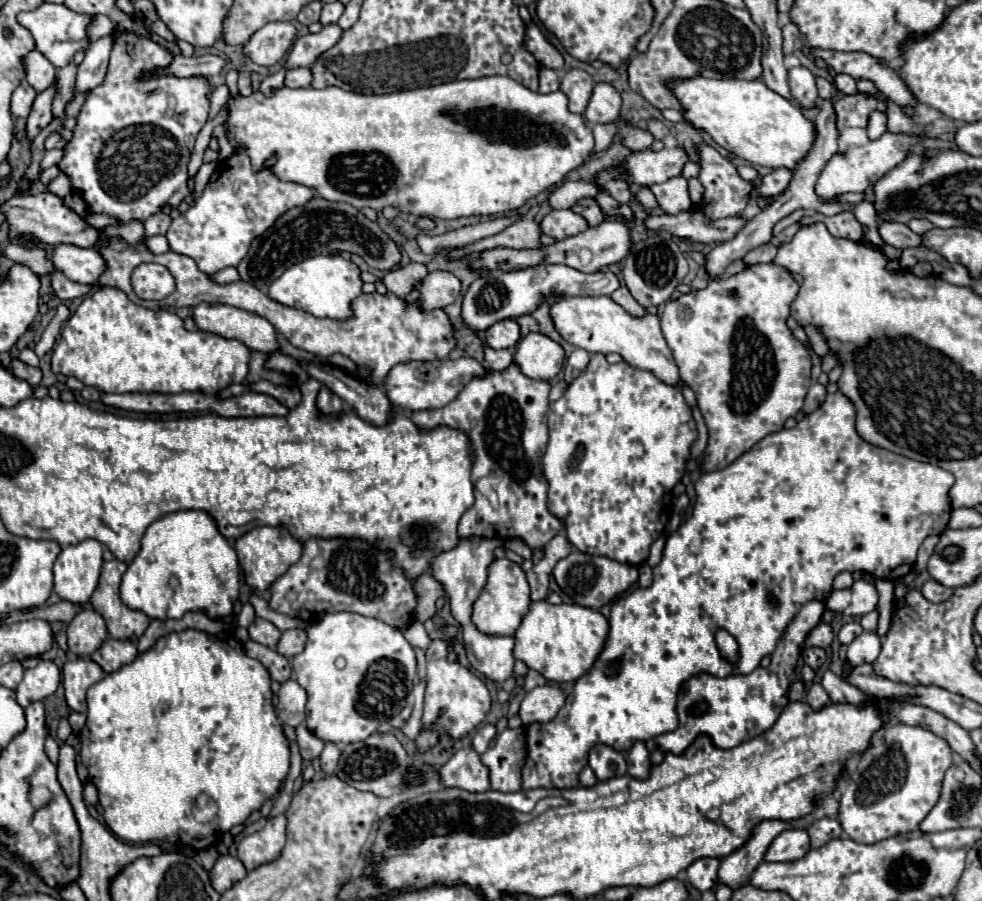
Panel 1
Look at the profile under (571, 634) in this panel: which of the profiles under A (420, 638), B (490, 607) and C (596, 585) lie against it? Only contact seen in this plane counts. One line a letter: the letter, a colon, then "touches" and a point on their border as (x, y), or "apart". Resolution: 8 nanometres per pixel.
A: apart
B: touches (522, 618)
C: touches (586, 606)

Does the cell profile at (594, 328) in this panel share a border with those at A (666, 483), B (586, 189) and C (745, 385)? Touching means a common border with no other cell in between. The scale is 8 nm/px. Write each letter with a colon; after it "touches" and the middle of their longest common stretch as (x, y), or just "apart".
A: touches (648, 371)
B: apart
C: touches (670, 351)

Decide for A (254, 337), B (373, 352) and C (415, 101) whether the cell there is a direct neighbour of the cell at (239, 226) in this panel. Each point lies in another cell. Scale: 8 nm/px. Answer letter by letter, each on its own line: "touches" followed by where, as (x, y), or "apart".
A: apart
B: touches (192, 259)
C: touches (291, 181)

